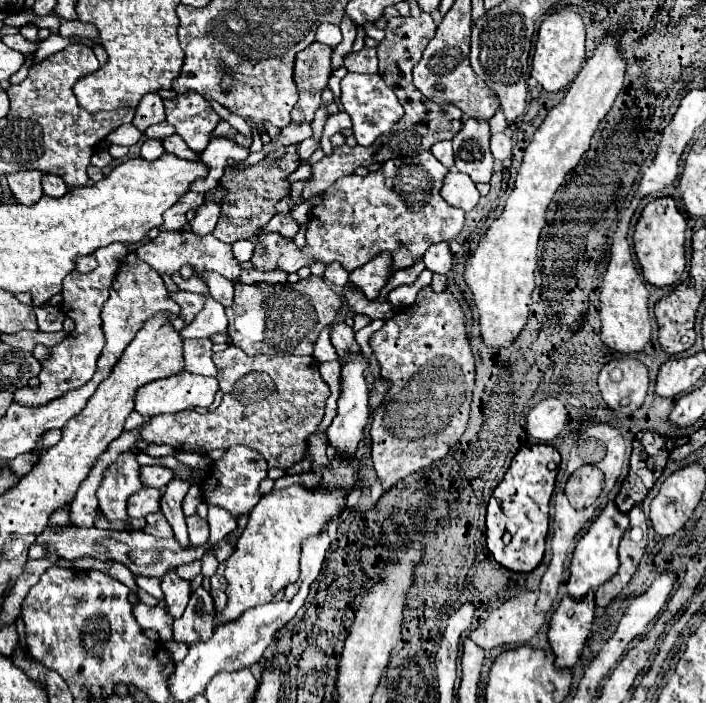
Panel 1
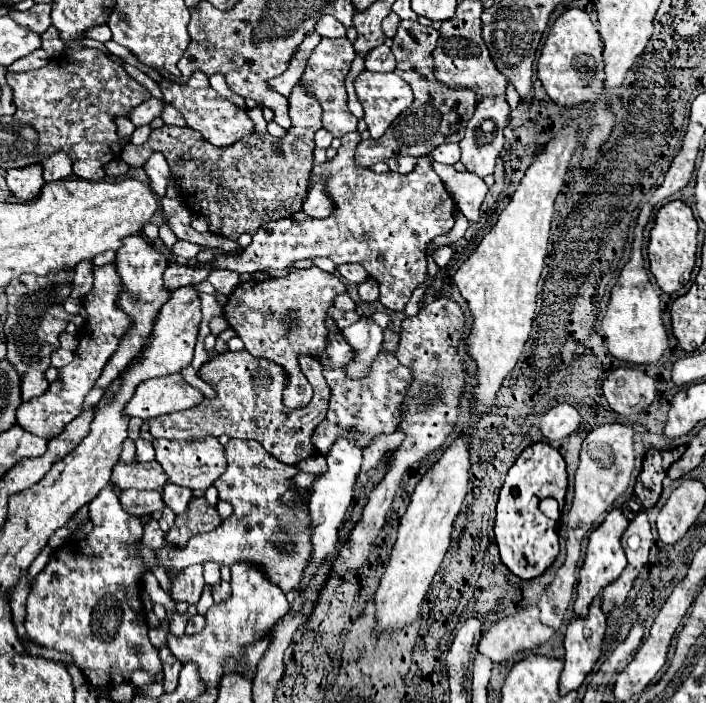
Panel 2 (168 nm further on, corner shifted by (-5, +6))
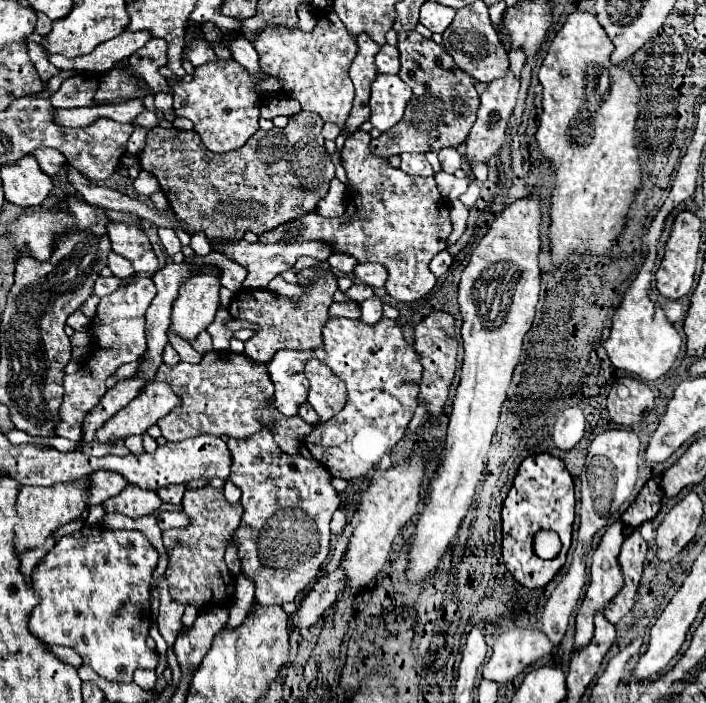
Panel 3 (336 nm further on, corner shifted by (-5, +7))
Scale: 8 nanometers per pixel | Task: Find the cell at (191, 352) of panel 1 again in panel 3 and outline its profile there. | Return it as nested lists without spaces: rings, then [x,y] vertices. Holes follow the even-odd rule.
[[[202,331],[194,341],[190,341],[190,345],[200,353],[200,355],[204,355],[204,353],[210,353],[214,347],[212,347],[212,339],[210,339],[210,333],[208,331]]]

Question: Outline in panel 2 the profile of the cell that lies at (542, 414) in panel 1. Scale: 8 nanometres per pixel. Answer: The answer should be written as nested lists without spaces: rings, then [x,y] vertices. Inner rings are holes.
[[[558,404],[558,406],[550,408],[546,414],[542,414],[540,430],[542,430],[542,434],[548,440],[566,438],[580,424],[580,418],[574,418],[574,416],[578,416],[578,410],[576,408],[572,408],[570,404]]]

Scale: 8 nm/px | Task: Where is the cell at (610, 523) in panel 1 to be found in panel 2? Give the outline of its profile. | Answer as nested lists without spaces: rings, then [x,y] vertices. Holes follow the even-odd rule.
[[[614,508],[608,512],[604,522],[590,534],[588,538],[588,548],[586,548],[586,558],[580,568],[580,582],[578,582],[578,598],[574,602],[574,614],[576,616],[586,616],[590,602],[602,592],[604,586],[614,582],[622,570],[626,568],[626,556],[620,544],[620,538],[628,526],[628,518],[622,514],[620,508]]]

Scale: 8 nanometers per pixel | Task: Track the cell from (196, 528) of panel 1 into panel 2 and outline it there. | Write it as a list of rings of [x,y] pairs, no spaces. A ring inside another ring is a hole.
[[[192,498],[188,510],[184,514],[176,516],[176,524],[168,530],[166,540],[174,542],[174,544],[182,544],[194,534],[214,530],[216,526],[220,526],[220,522],[222,520],[220,520],[216,508],[208,506],[208,502],[204,498]]]

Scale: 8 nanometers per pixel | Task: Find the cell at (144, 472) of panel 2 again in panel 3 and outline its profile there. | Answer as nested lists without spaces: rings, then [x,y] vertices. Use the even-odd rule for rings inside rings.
[[[98,471],[94,475],[90,475],[88,479],[88,499],[86,503],[88,505],[100,505],[104,503],[106,499],[118,495],[122,489],[124,489],[126,481],[122,477],[118,477],[116,473],[106,473],[106,471]]]

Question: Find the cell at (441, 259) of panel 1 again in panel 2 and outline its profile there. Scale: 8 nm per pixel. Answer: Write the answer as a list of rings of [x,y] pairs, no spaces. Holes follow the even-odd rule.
[[[440,246],[434,254],[432,254],[432,258],[434,258],[434,262],[440,266],[440,268],[444,268],[448,262],[450,262],[450,258],[452,258],[452,248],[450,246]]]

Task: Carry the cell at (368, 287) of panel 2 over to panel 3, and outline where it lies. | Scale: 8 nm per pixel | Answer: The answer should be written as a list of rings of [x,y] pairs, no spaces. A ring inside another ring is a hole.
[[[354,283],[348,291],[344,291],[344,295],[346,295],[350,301],[354,301],[354,303],[362,303],[366,297],[372,297],[374,291],[372,291],[368,285],[364,285],[364,283]]]

